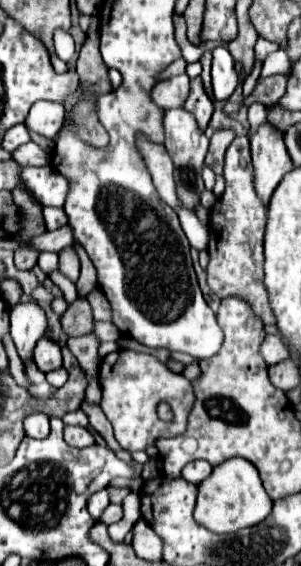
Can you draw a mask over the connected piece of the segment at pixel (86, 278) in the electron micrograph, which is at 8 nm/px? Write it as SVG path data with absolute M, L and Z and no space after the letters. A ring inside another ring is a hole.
M76 244L74 250L76 250L76 254L78 254L78 258L80 258L80 266L82 266L80 278L78 278L78 282L76 282L76 288L78 288L78 294L80 294L80 296L86 296L90 290L96 288L96 270L94 270L94 264L90 262L86 250L82 250L82 246Z

